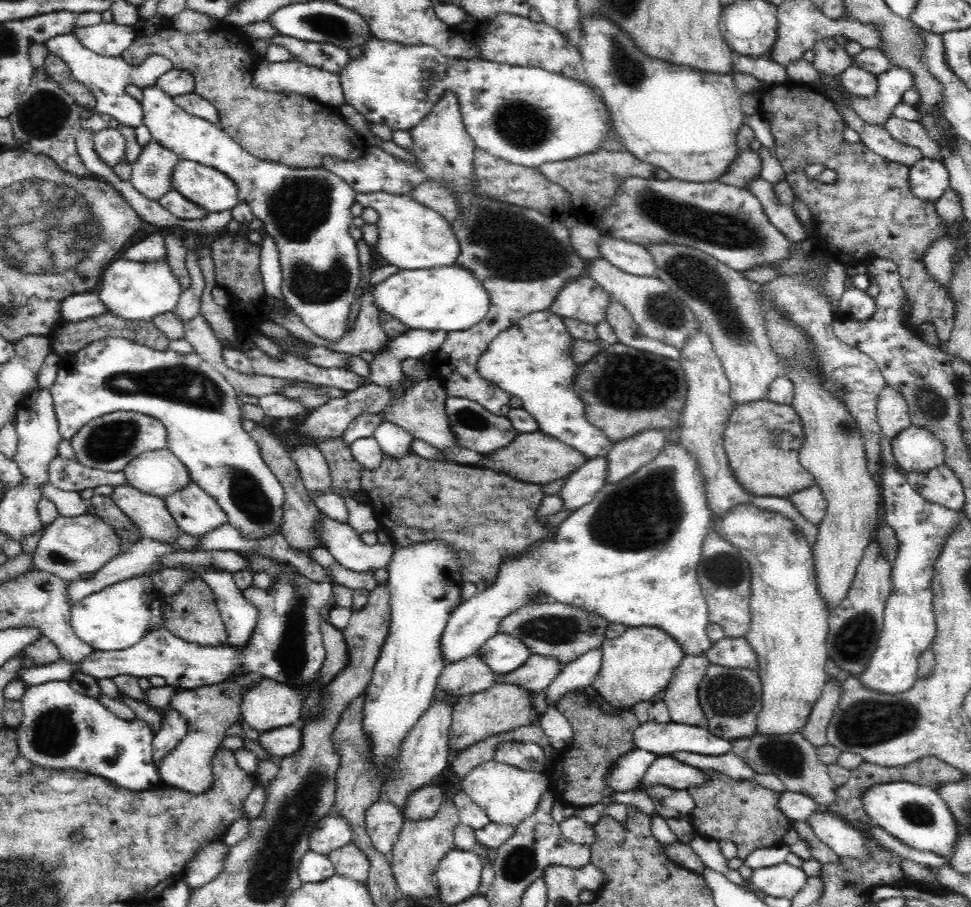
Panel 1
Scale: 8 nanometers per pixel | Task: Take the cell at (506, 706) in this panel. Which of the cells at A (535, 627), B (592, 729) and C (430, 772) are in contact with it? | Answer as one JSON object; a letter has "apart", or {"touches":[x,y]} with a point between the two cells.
{"A":"apart","B":"apart","C":{"touches":[449,728]}}

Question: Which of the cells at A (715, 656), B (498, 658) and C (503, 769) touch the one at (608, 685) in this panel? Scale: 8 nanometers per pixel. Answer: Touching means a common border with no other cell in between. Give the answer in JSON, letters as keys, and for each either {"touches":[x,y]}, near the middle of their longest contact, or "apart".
{"A":"apart","B":"apart","C":"apart"}

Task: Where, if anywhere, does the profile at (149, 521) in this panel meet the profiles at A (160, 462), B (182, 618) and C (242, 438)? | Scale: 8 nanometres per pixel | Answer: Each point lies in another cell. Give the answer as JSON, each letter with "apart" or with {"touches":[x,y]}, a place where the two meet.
{"A":{"touches":[144,491]},"B":"apart","C":"apart"}

